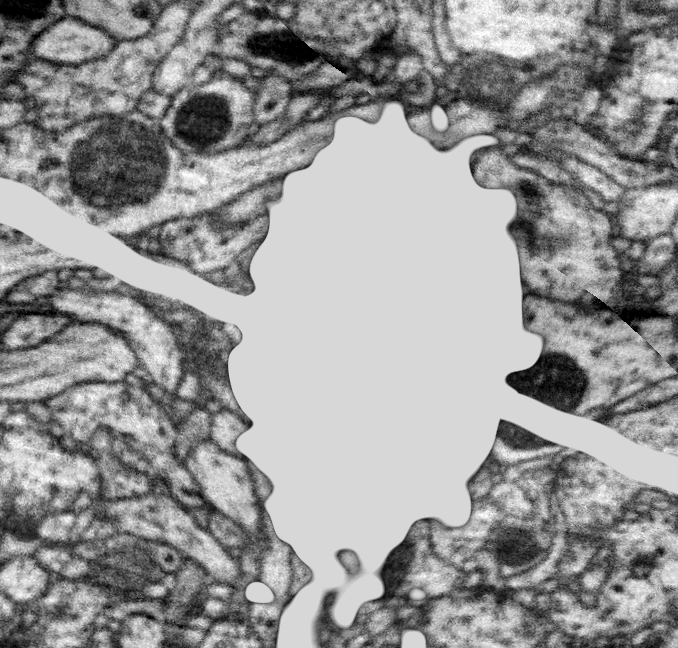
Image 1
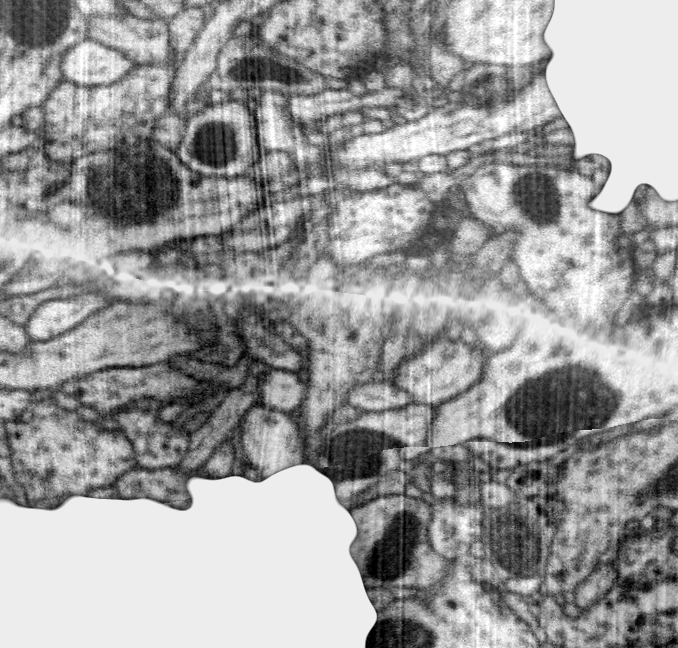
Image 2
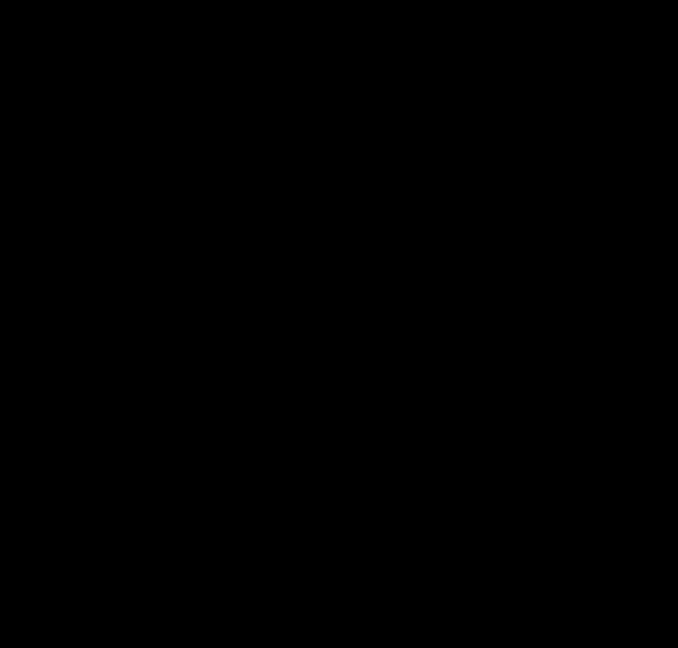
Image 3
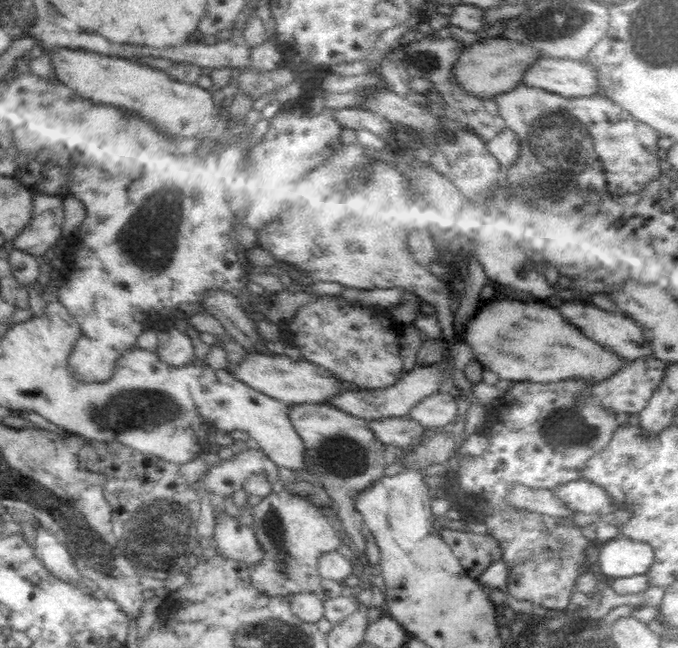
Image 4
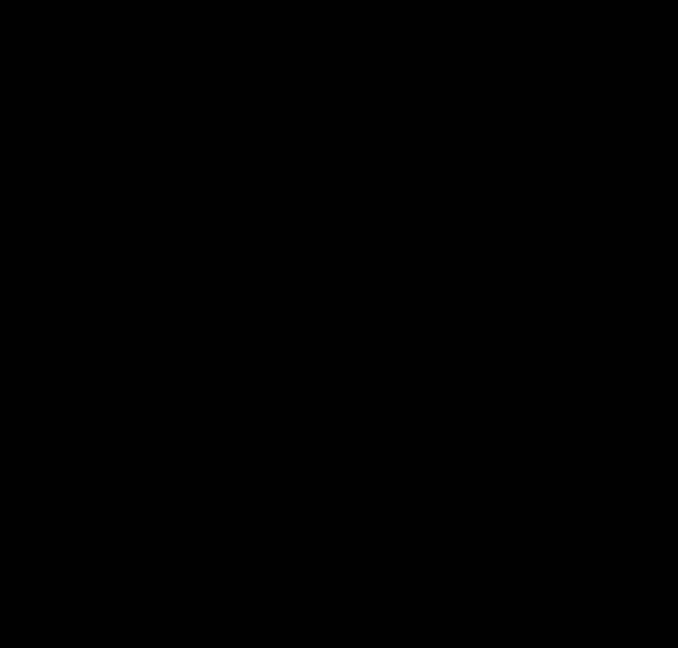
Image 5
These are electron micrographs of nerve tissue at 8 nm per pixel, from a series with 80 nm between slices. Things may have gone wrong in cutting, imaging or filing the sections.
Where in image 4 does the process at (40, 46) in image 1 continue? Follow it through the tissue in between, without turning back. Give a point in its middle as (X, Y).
(563, 78)

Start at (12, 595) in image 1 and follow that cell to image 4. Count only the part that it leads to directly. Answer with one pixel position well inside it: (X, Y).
(618, 558)

